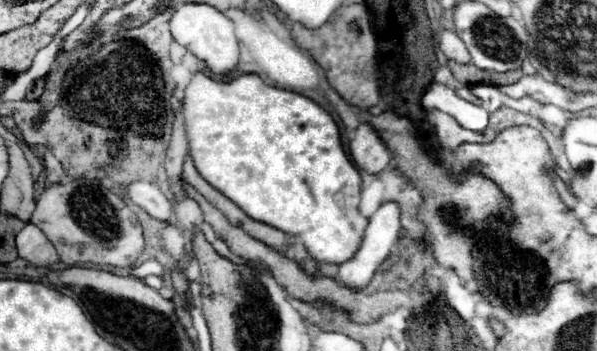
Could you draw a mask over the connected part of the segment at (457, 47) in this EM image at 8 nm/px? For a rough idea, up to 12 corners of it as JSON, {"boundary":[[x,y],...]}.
{"boundary":[[449,29],[439,33],[438,46],[447,59],[469,63],[467,47]]}

